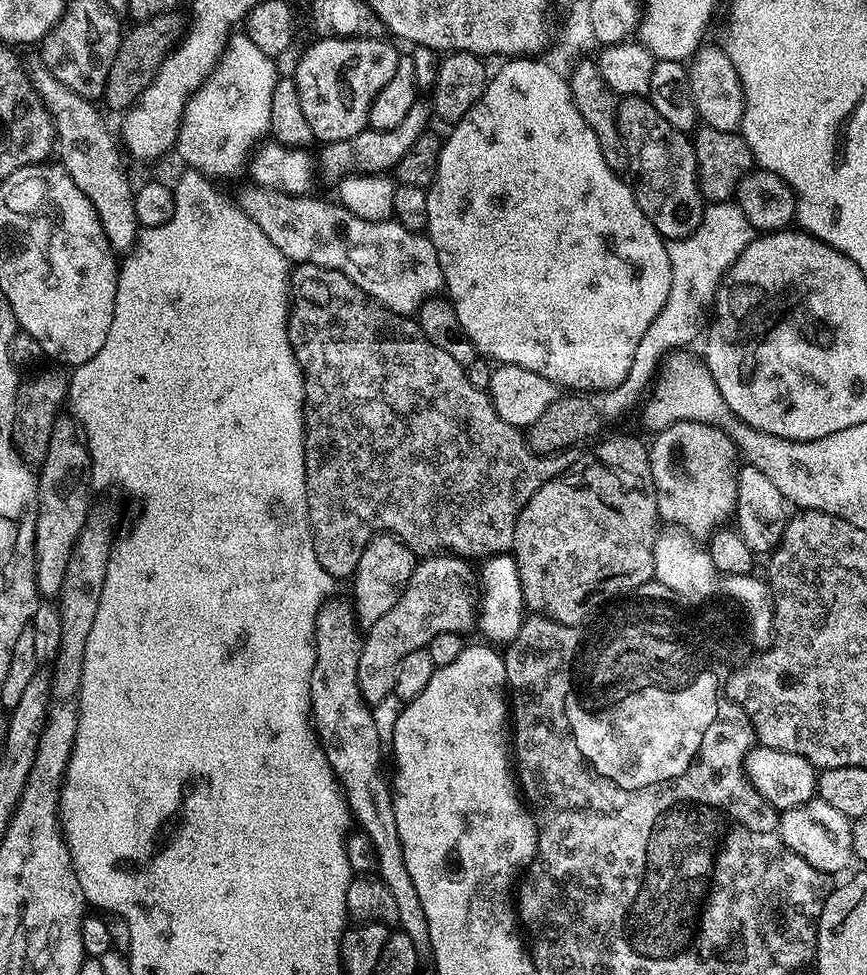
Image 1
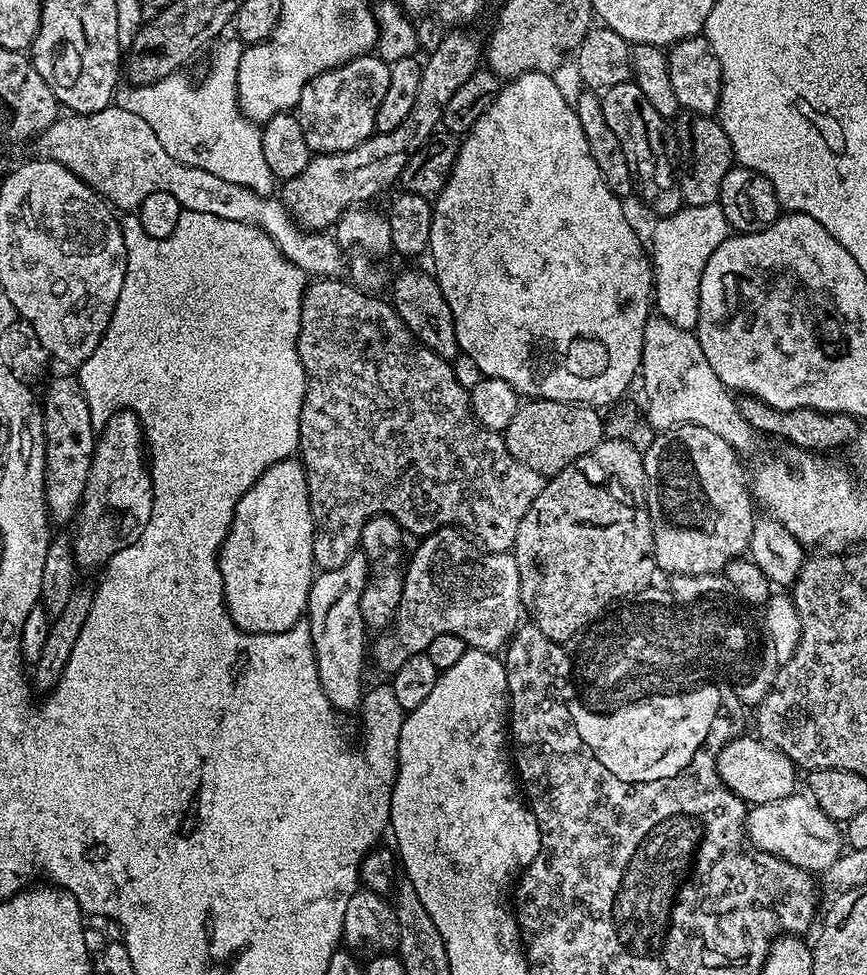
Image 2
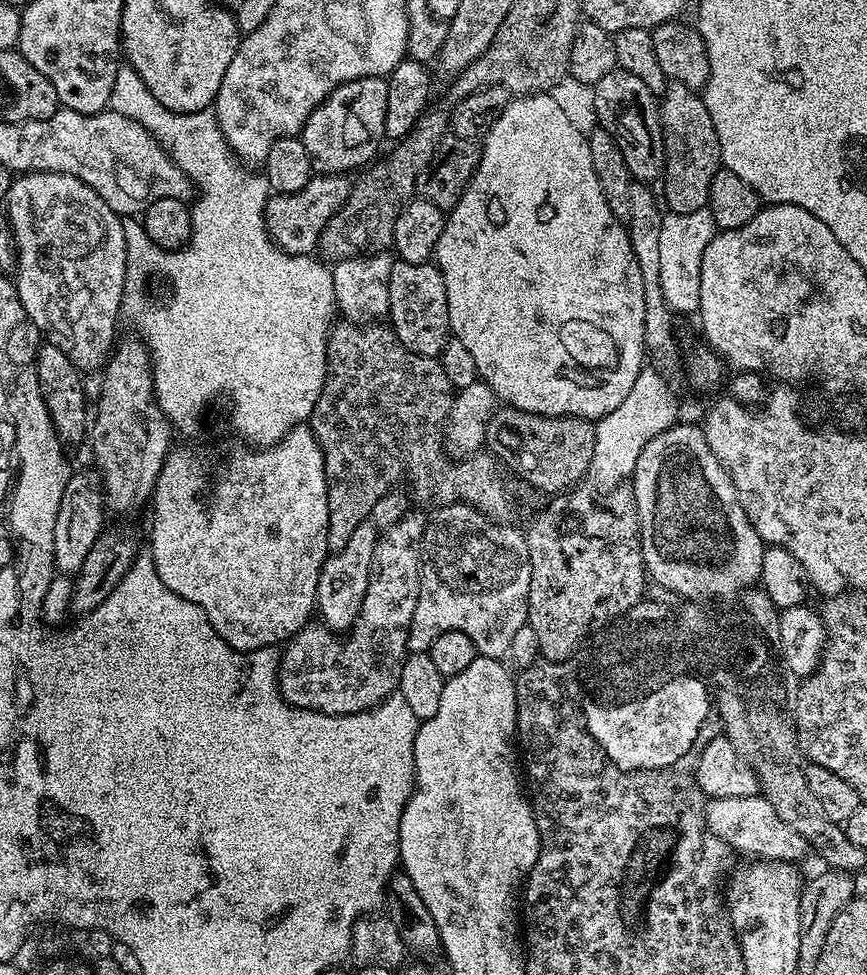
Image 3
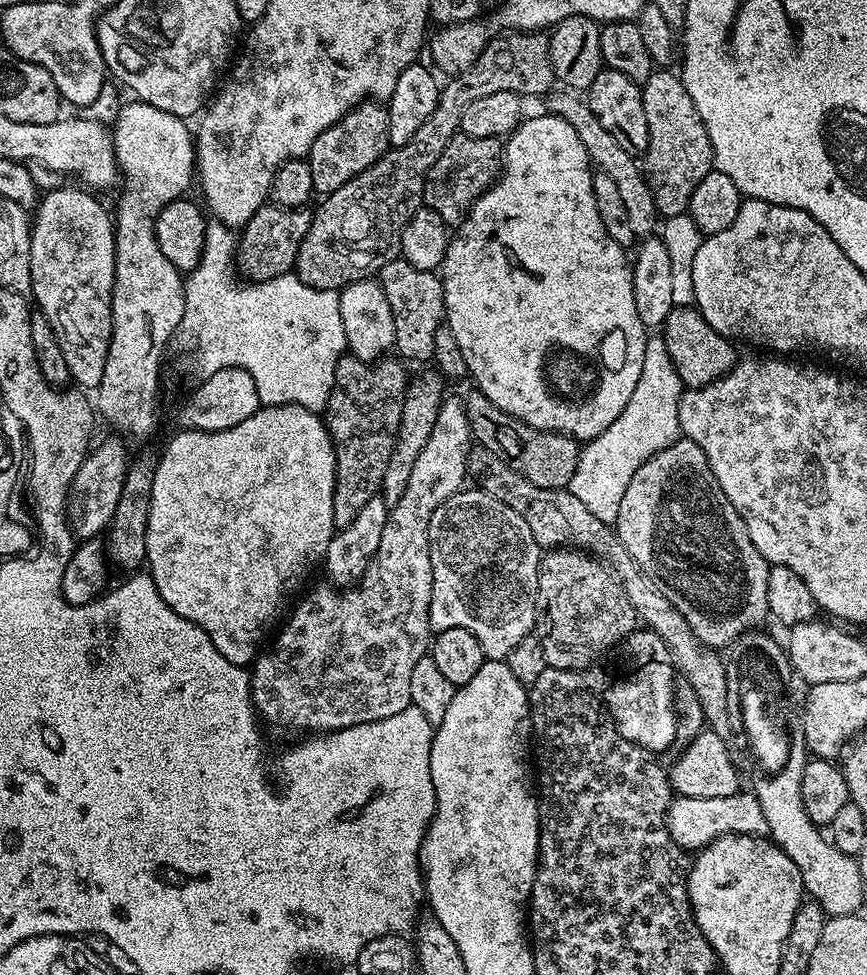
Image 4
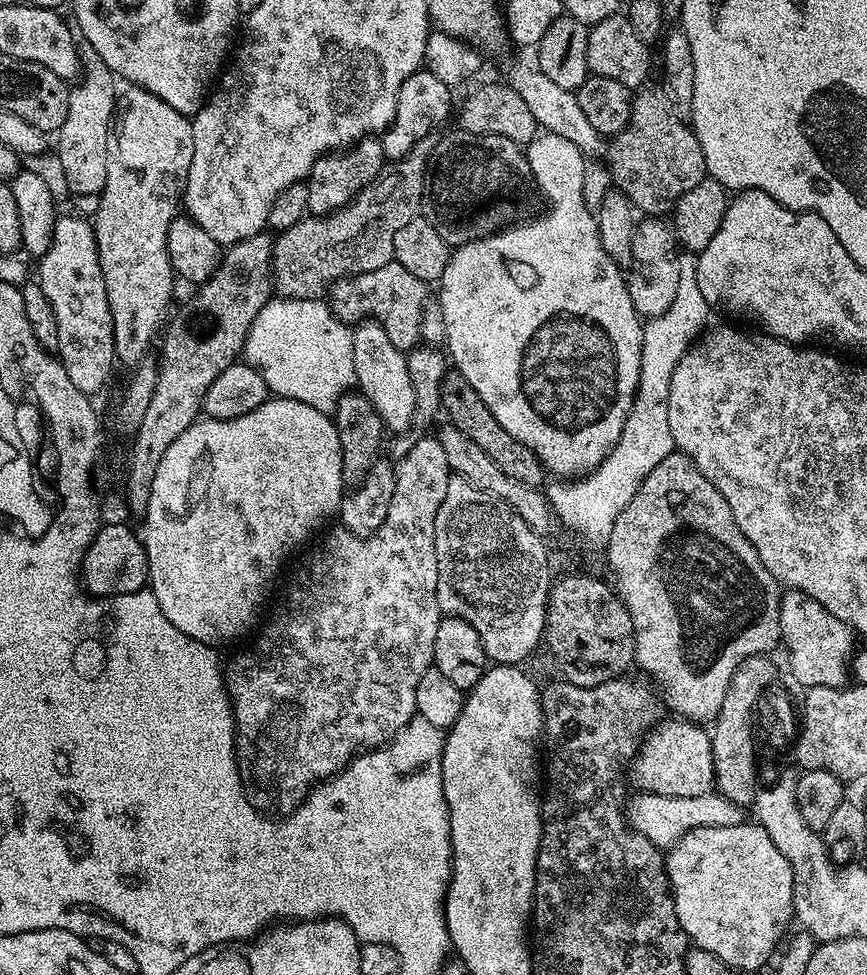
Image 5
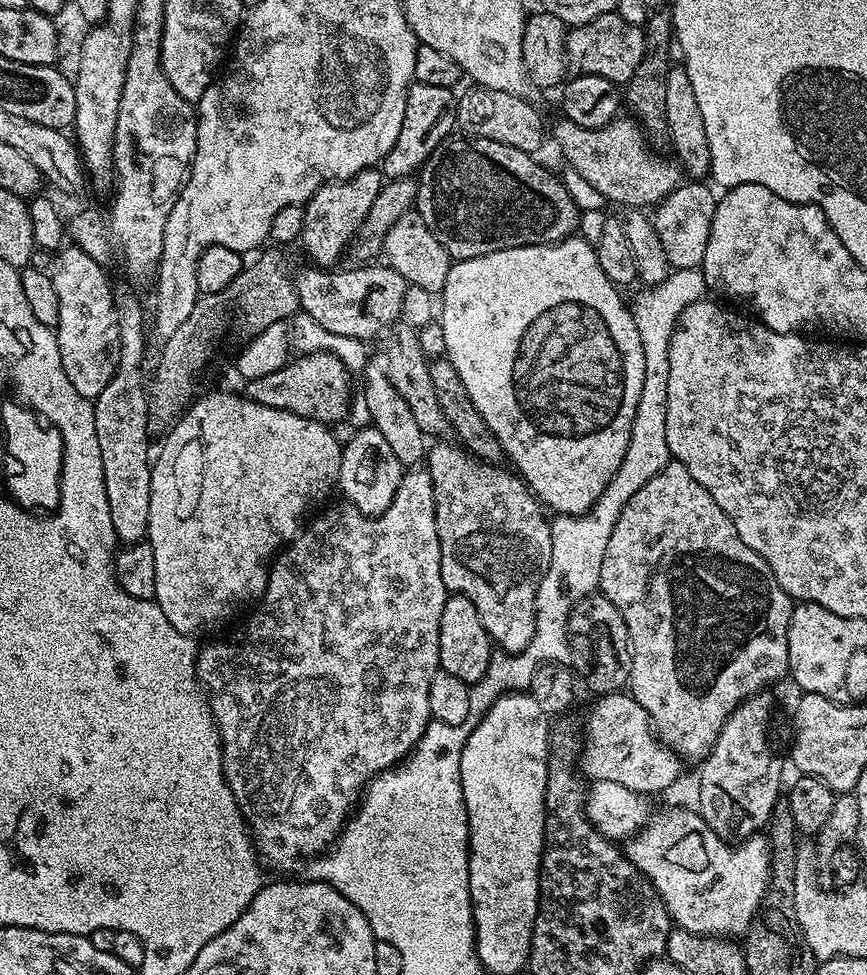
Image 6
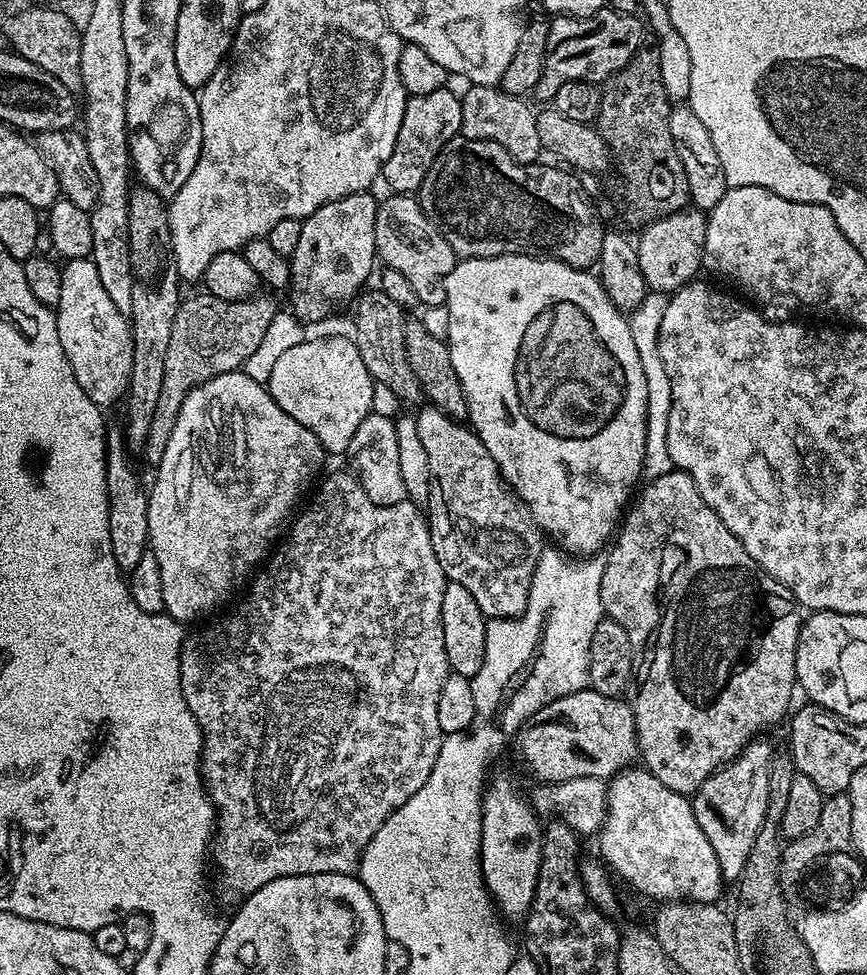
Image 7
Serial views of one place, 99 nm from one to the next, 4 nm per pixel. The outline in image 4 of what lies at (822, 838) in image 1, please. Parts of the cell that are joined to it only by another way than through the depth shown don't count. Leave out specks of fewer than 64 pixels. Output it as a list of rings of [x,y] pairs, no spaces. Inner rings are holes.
[[[741,790],[726,798],[676,796],[668,807],[666,819],[669,834],[685,850],[705,848],[720,836],[764,836],[768,831],[766,817],[752,790]]]

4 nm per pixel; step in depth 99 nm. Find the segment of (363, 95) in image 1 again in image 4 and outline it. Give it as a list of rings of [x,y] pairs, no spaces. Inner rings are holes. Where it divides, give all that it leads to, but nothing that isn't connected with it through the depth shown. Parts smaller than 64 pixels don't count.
[[[365,102],[351,108],[342,119],[334,122],[334,126],[318,134],[318,138],[314,138],[314,146],[308,151],[306,159],[310,175],[314,178],[313,193],[327,194],[338,190],[338,186],[346,186],[350,178],[374,166],[389,147],[387,107],[380,102]]]

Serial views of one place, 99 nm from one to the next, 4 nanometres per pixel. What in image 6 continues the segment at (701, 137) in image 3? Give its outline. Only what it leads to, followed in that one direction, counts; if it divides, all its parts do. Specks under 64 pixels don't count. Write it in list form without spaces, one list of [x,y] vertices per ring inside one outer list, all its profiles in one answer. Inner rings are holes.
[[[617,118],[601,128],[583,128],[569,120],[557,119],[556,144],[560,147],[565,162],[598,195],[622,204],[625,209],[648,210],[680,187],[682,168],[675,159],[672,161],[659,156],[644,141],[645,133],[635,119],[624,119]]]

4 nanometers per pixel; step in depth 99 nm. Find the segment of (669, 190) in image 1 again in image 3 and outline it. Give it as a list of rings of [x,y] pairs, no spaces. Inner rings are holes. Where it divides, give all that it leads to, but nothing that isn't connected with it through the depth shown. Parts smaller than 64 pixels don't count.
[[[619,70],[606,74],[606,78],[598,78],[598,82],[591,87],[594,92],[597,125],[604,128],[606,134],[610,134],[610,138],[614,138],[614,142],[618,142],[618,150],[622,150],[622,158],[626,158],[626,166],[633,181],[659,181],[664,175],[664,139],[662,138],[657,97],[648,89],[646,82],[634,78],[634,74]]]

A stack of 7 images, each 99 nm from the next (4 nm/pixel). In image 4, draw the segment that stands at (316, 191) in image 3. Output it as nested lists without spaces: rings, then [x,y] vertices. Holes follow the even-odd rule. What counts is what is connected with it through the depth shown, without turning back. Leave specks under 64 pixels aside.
[[[265,203],[242,229],[236,245],[235,267],[241,273],[244,271],[248,275],[247,279],[252,282],[272,280],[275,276],[291,273],[296,267],[296,255],[302,238],[306,238],[311,221],[312,212],[307,207],[279,208],[277,204]]]

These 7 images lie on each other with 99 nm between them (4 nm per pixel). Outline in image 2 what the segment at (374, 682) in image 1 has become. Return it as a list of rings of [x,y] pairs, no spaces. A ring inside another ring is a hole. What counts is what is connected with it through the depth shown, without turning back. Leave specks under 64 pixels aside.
[[[451,526],[431,532],[417,544],[420,545],[408,564],[408,572],[403,573],[404,590],[394,613],[394,627],[385,631],[381,635],[385,636],[377,644],[375,641],[371,645],[371,659],[372,656],[376,659],[377,666],[385,674],[394,673],[398,666],[402,666],[402,662],[406,662],[406,658],[427,653],[430,642],[434,642],[438,634],[458,634],[458,638],[465,640],[469,649],[499,653],[522,623],[520,575],[515,555],[512,552],[489,552],[469,539],[461,529]]]

